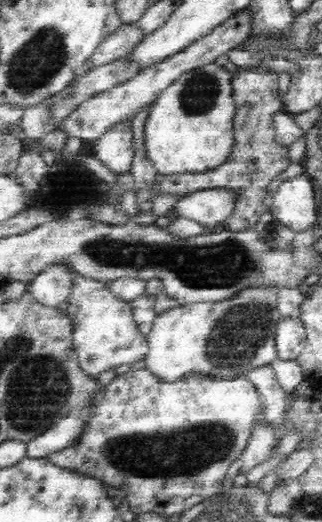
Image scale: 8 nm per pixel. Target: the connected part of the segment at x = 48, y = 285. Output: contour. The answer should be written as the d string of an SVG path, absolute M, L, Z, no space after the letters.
M62 263L44 268L33 278L33 295L44 307L57 307L67 300L69 293L70 278Z

